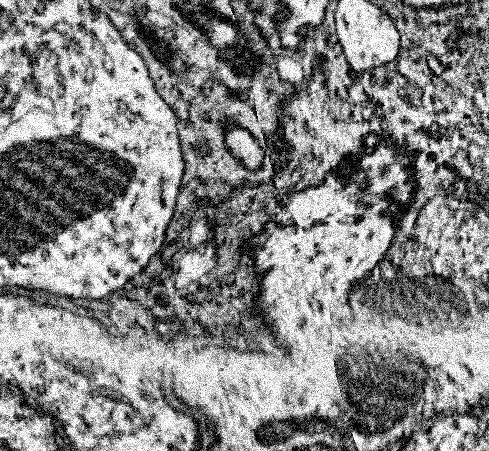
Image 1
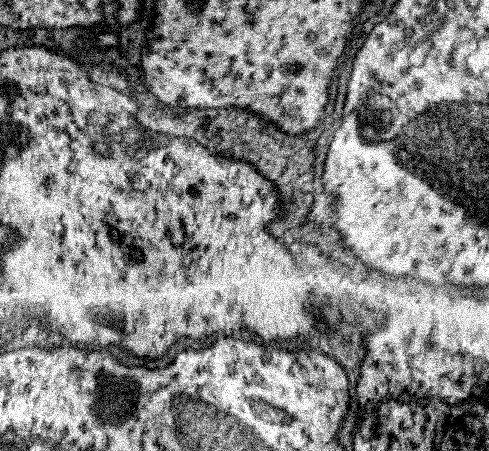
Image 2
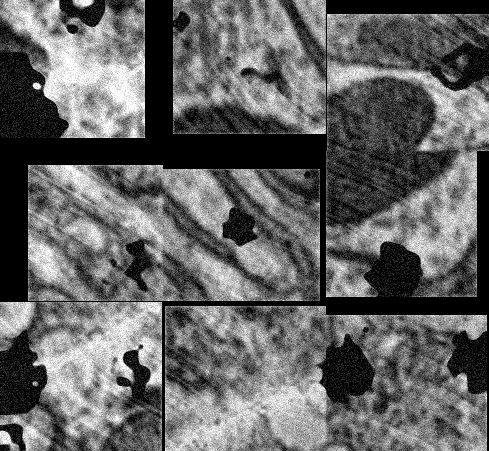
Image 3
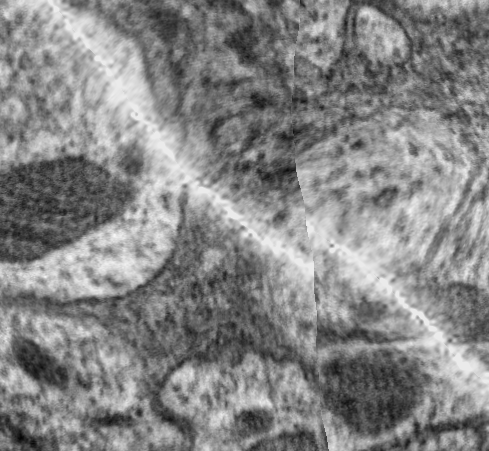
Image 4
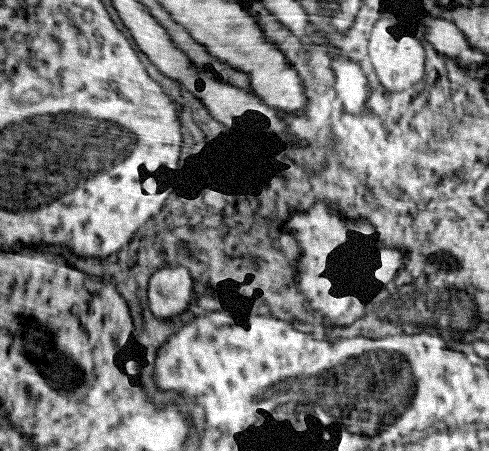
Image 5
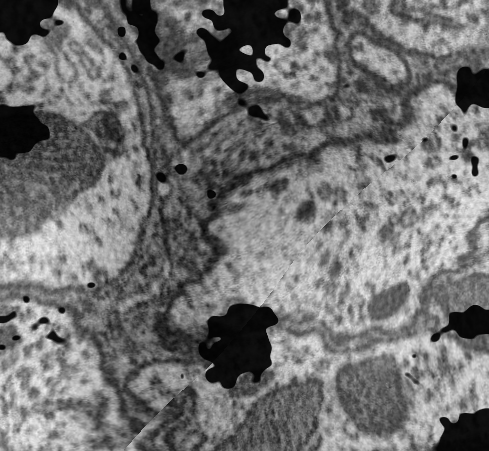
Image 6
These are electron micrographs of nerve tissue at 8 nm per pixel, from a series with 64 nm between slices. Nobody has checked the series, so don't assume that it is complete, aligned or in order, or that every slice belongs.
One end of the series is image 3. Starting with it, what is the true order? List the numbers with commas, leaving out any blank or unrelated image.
3, 5, 1, 4, 6, 2

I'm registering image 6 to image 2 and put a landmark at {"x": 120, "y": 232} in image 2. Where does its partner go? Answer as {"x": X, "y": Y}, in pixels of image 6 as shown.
{"x": 403, "y": 214}

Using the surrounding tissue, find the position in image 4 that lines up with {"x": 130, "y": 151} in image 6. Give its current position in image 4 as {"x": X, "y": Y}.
{"x": 156, "y": 178}

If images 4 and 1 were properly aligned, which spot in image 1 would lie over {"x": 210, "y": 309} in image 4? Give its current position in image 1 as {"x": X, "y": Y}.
{"x": 183, "y": 320}

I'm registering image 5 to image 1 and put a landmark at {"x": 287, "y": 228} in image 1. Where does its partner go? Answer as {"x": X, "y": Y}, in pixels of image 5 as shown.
{"x": 297, "y": 194}

